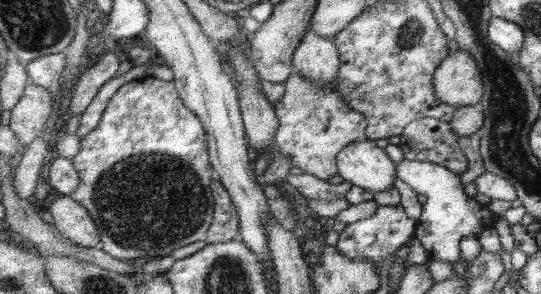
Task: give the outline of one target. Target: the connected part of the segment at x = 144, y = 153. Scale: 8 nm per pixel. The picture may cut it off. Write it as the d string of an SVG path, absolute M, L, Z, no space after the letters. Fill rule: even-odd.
M149 76L123 85L105 109L101 123L89 135L81 138L81 145L79 154L72 157L81 175L81 183L71 196L92 214L99 229L102 250L106 253L125 261L141 259L145 255L150 258L168 257L181 247L207 238L215 217L216 198L212 183L213 179L218 178L218 171L210 161L204 122L185 105L176 82Z

